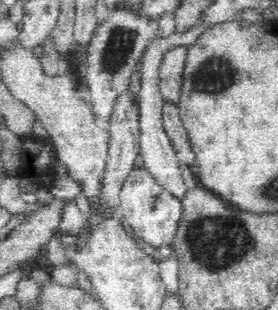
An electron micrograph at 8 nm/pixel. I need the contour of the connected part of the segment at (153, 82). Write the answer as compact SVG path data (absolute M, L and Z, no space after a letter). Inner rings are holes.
M207 24L194 25L189 28L185 33L173 33L167 37L154 37L149 43L144 55L141 59L141 90L139 93L139 125L140 125L140 153L144 159L144 165L147 170L155 177L155 180L161 184L171 194L183 199L185 194L188 193L189 187L183 179L182 171L180 168L180 161L178 160L176 149L172 146L169 136L164 130L164 123L162 120L163 103L165 100L159 91L159 67L163 59L163 55L169 51L169 48L177 47L179 45L191 46L197 42L197 39L205 33Z

